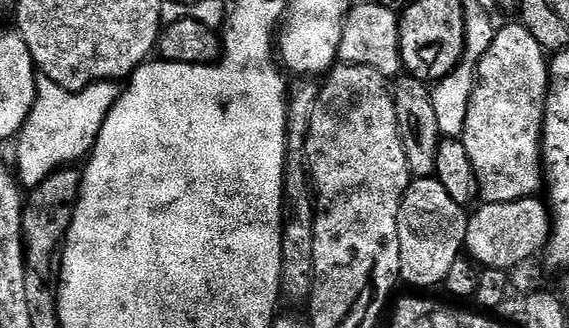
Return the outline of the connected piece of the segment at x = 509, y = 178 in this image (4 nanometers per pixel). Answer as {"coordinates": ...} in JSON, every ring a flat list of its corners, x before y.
{"coordinates":[[521,23,506,25,497,30,492,39,492,47,480,59,478,64,478,75,474,78,474,90,468,103,468,119,464,119,464,131,461,140,464,147,468,147,468,159,472,159,474,168,474,178,478,181,478,191,481,200,485,204,508,203,509,201,519,201,525,197,535,196,544,185,544,162,542,160,542,120,546,114,546,97,550,94,550,61,548,53,542,49,540,43,536,41,535,36,531,34]]}

